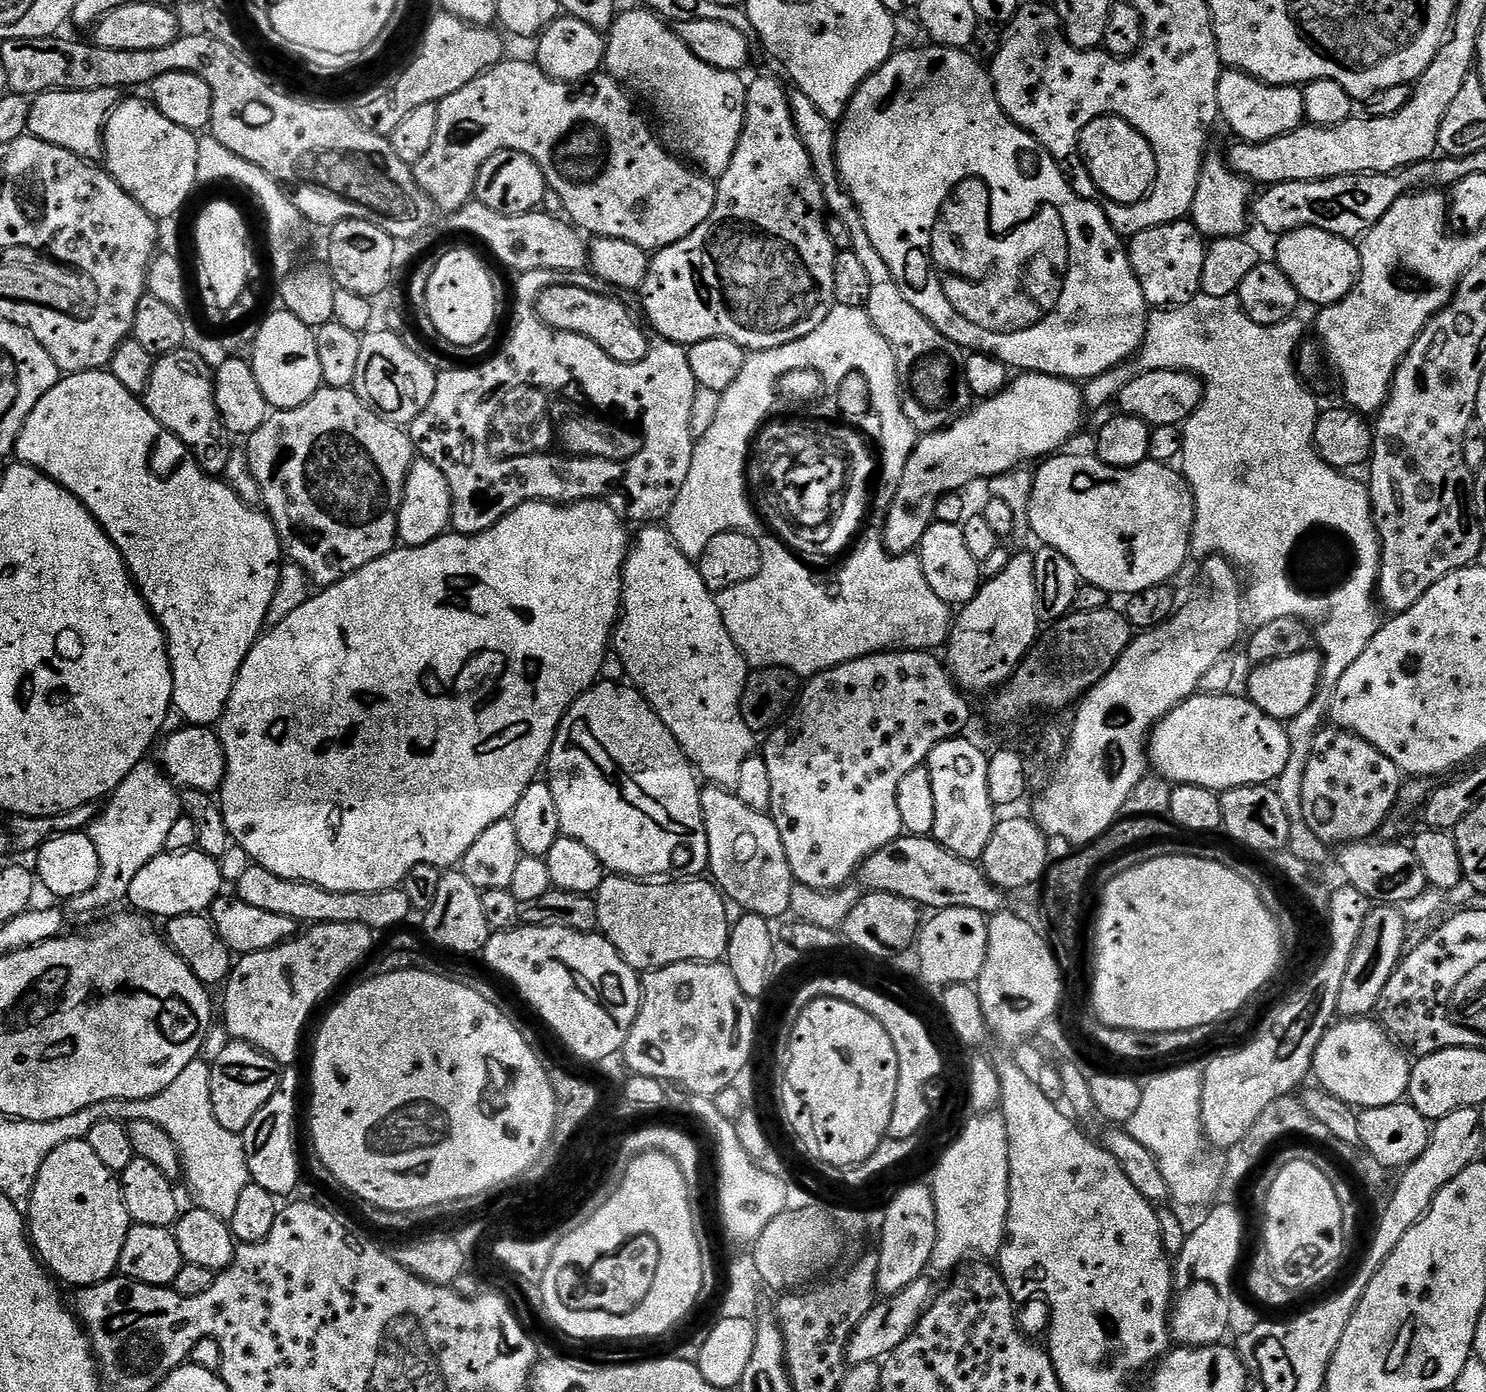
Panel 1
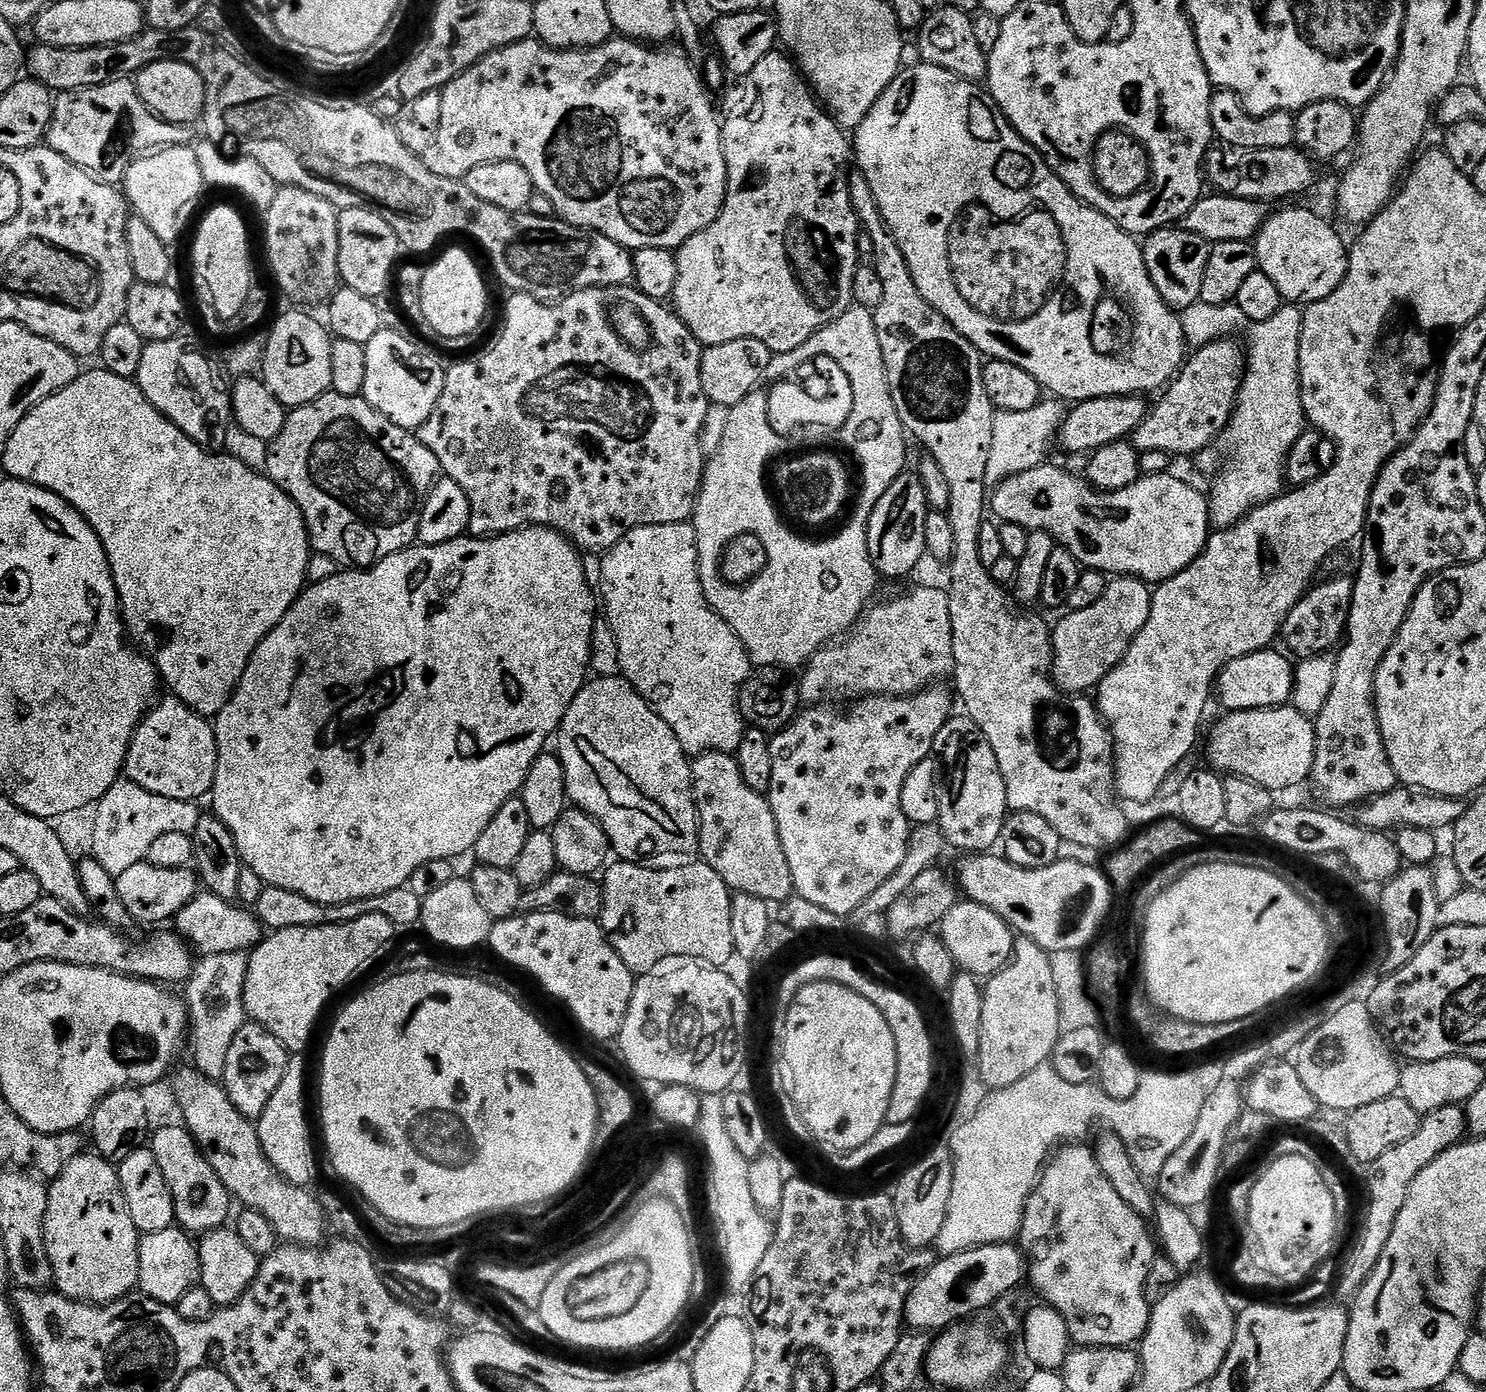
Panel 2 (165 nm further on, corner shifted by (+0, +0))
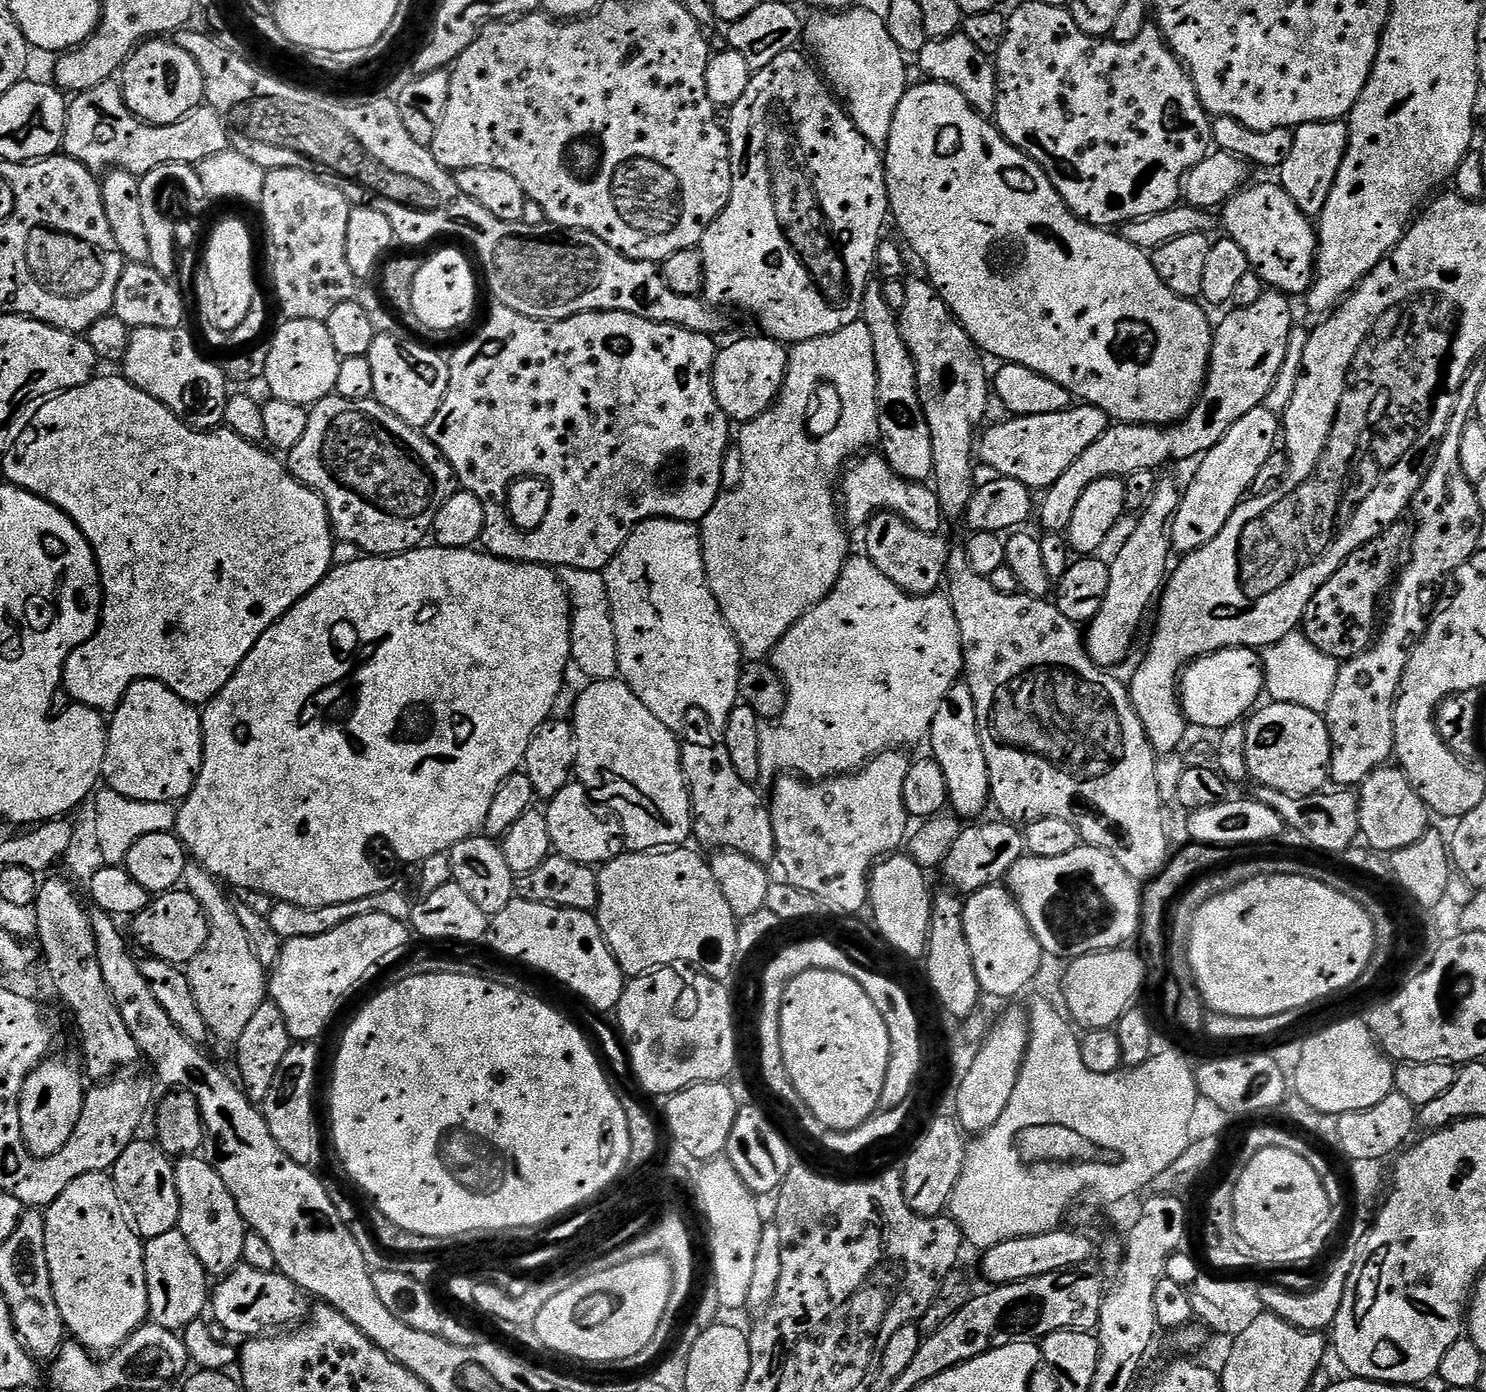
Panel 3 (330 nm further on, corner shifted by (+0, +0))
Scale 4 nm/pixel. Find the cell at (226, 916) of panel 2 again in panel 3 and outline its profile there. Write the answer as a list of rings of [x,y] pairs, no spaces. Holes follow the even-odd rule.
[[[173,890],[157,895],[149,904],[144,907],[138,915],[131,921],[131,939],[141,944],[145,948],[149,957],[157,960],[165,960],[177,966],[187,966],[193,958],[206,946],[208,937],[208,918],[205,916],[198,898],[194,898],[187,890]]]

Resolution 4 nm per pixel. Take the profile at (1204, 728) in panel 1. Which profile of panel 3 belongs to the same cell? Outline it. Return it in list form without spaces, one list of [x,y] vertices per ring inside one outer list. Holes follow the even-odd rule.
[[[1275,702],[1266,704],[1253,711],[1246,724],[1249,777],[1256,784],[1265,784],[1295,796],[1325,791],[1329,787],[1332,771],[1332,743],[1323,715],[1306,710],[1306,706]]]

